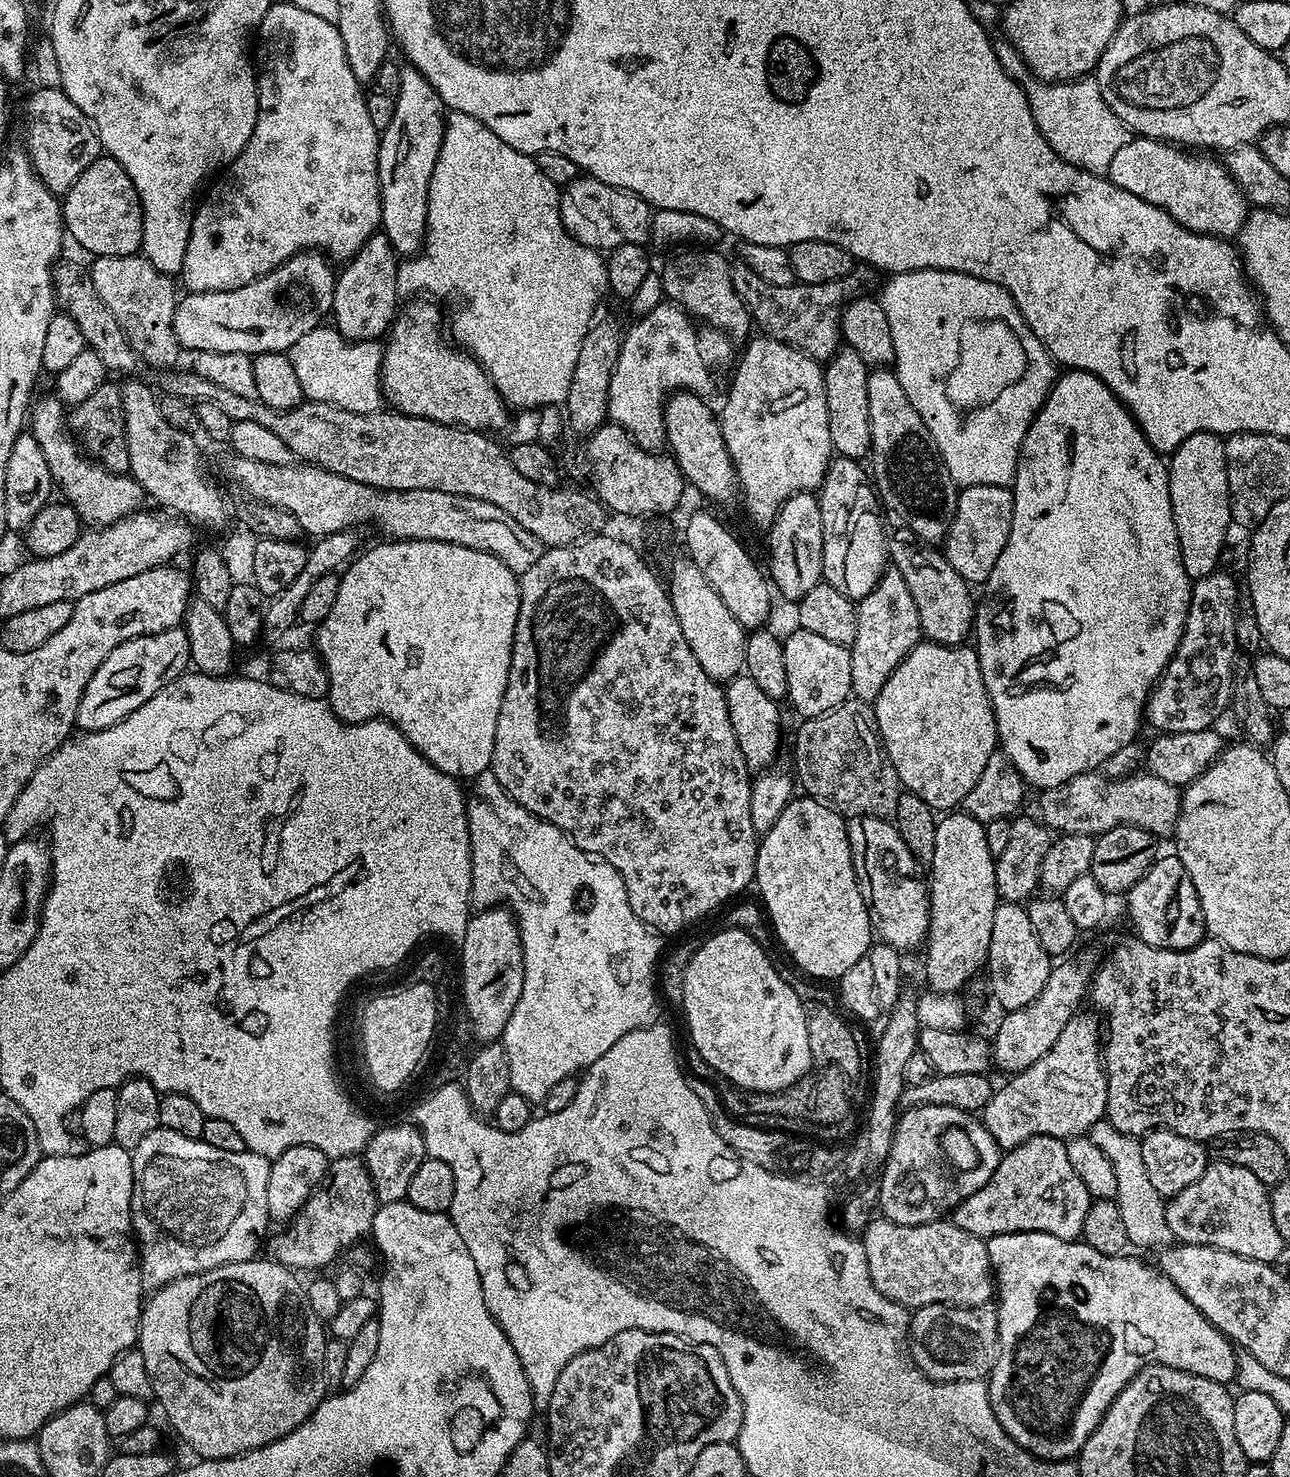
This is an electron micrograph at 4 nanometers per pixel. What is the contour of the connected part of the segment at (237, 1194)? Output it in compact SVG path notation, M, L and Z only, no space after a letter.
M158 1127L131 1151L132 1153L132 1231L138 1245L140 1257L140 1280L145 1289L155 1290L174 1282L183 1276L193 1276L206 1270L214 1270L223 1264L233 1264L236 1260L251 1260L260 1248L260 1239L267 1237L270 1217L266 1206L266 1182L270 1178L270 1160L267 1156L259 1156L253 1152L229 1154L227 1150L217 1150L202 1139L191 1140L182 1134L174 1134L174 1130Z

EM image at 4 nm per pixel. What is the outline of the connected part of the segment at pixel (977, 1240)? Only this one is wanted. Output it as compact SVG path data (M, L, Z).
M880 1216L871 1220L862 1233L861 1240L875 1289L896 1304L910 1310L932 1304L954 1304L956 1307L973 1308L993 1299L996 1284L985 1239L967 1233L949 1219L920 1223L918 1226L900 1226Z

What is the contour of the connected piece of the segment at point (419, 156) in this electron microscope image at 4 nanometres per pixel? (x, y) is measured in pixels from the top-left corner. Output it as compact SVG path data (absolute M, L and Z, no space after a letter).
M411 66L400 68L400 88L394 95L394 122L386 126L380 137L378 150L378 178L380 179L380 228L388 236L393 250L400 258L411 258L423 249L424 232L428 228L428 187L434 174L434 162L442 150L446 123L446 105L443 98L430 86L424 75Z

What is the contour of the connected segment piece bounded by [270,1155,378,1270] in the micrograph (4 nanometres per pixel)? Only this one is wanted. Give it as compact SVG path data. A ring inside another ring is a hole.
M359 1155L338 1156L329 1163L328 1172L320 1179L320 1185L310 1194L304 1207L292 1217L290 1223L276 1237L273 1235L271 1259L293 1270L300 1268L324 1268L339 1252L347 1253L353 1246L359 1245L360 1240L369 1235L374 1222L374 1214L378 1207L376 1191L368 1168Z

